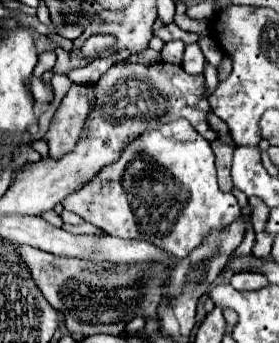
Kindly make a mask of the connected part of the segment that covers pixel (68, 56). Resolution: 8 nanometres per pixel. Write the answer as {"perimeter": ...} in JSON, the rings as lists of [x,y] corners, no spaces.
{"perimeter":[[[55,49],[55,53],[57,53],[57,63],[55,63],[55,67],[53,67],[53,71],[55,71],[55,73],[69,73],[69,71],[79,69],[79,67],[83,67],[83,65],[85,65],[85,61],[77,59],[75,51]]]}

